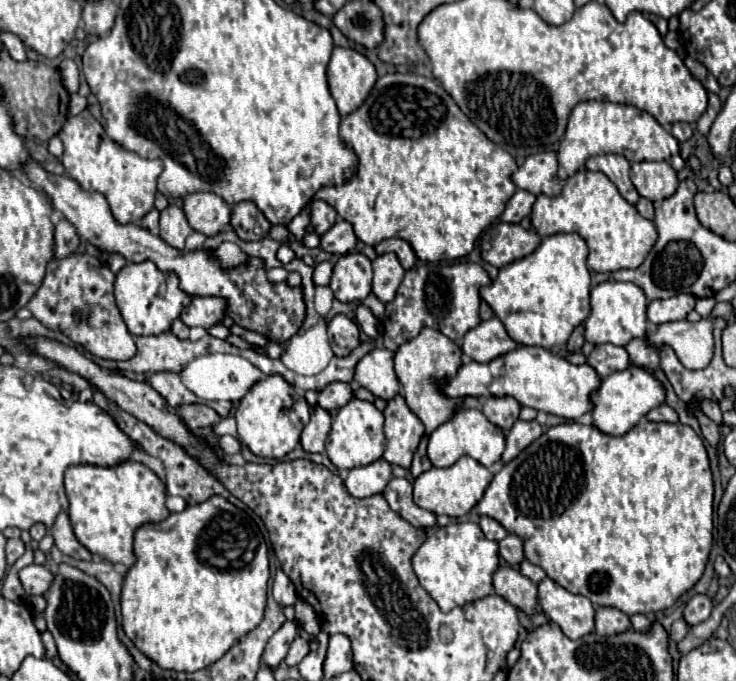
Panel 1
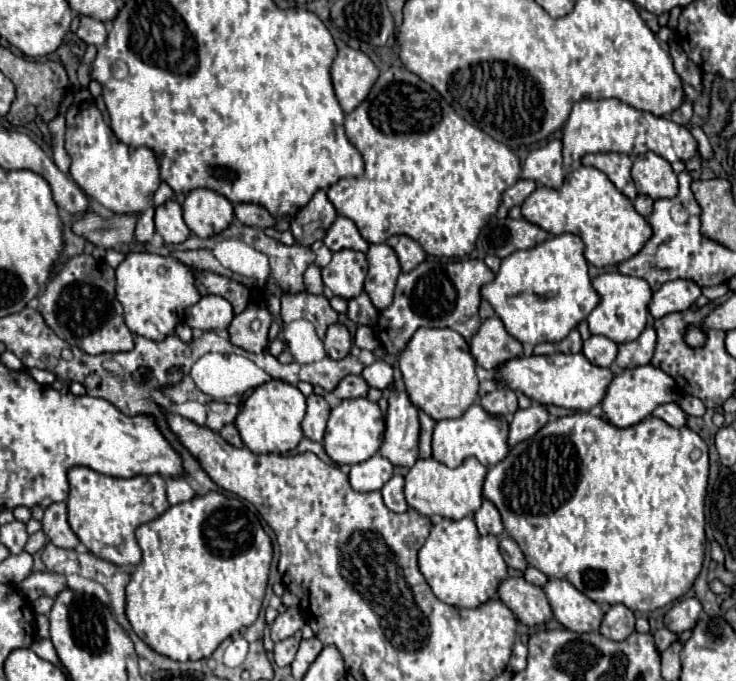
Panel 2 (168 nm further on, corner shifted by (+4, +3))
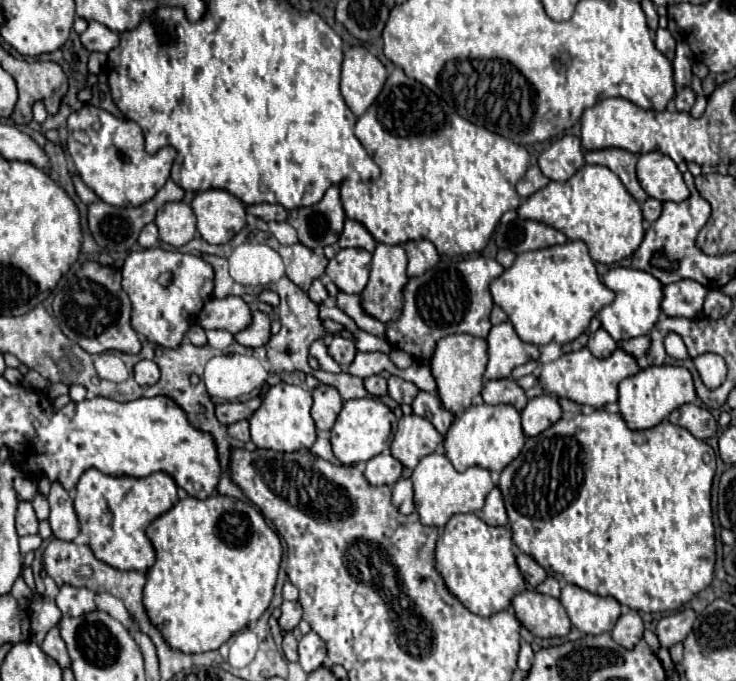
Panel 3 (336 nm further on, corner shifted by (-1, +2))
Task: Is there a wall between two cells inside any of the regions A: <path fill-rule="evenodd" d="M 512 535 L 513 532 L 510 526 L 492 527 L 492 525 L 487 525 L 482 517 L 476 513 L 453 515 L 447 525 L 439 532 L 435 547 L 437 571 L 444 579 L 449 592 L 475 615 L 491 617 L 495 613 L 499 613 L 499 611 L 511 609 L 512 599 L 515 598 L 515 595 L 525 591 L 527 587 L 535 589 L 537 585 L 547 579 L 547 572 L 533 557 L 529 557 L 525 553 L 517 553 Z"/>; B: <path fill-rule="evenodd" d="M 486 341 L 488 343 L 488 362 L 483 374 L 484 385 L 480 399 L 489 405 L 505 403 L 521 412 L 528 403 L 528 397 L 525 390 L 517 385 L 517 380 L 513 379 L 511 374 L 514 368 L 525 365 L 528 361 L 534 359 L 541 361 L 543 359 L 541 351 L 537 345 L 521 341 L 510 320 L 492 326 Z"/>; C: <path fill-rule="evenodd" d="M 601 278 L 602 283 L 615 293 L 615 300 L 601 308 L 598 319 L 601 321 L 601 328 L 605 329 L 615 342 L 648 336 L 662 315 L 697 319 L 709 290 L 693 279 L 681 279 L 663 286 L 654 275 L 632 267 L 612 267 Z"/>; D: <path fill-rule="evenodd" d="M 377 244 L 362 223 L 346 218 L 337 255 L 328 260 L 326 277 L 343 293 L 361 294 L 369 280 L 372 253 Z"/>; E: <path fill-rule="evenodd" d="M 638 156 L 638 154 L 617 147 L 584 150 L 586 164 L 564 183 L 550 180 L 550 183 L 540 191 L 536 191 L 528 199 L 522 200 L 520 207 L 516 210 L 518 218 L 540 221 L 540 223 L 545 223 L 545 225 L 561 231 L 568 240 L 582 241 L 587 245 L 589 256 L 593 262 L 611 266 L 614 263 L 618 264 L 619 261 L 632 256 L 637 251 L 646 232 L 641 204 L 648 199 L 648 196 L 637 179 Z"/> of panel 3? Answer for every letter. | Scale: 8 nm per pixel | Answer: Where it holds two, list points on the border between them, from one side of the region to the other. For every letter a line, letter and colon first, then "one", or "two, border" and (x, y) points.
A: two, border (517, 553), (515, 555), (516, 564), (527, 586)
B: two, border (511, 378), (493, 378), (484, 381)
C: two, border (664, 286), (662, 288), (663, 297), (660, 302), (663, 314)
D: two, border (339, 248), (365, 248), (371, 254)
E: two, border (586, 164), (602, 164), (606, 166), (622, 182), (629, 194), (640, 205)

